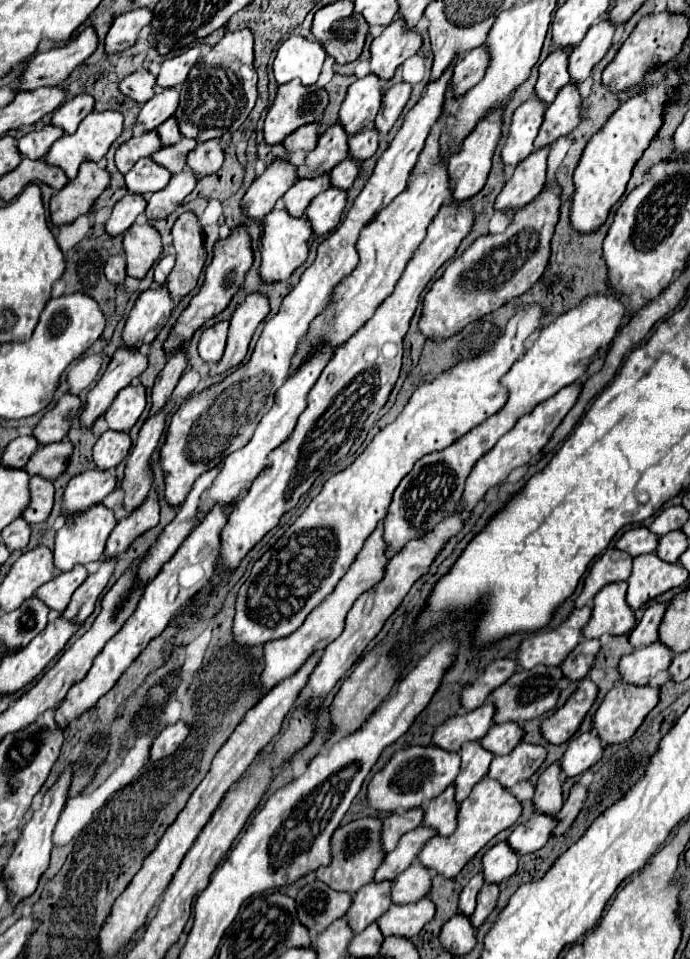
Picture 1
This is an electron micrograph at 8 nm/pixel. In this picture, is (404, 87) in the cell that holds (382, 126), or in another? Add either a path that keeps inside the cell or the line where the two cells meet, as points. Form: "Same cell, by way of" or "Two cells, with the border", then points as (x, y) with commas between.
Same cell, by way of (386, 126)

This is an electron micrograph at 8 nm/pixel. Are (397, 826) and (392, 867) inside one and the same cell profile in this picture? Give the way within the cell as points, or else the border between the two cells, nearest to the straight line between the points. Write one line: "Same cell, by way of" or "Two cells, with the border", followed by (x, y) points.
Two cells, with the border (386, 853), (392, 852), (397, 847), (399, 840), (407, 832), (411, 832), (411, 830), (415, 830), (415, 828), (422, 825)

